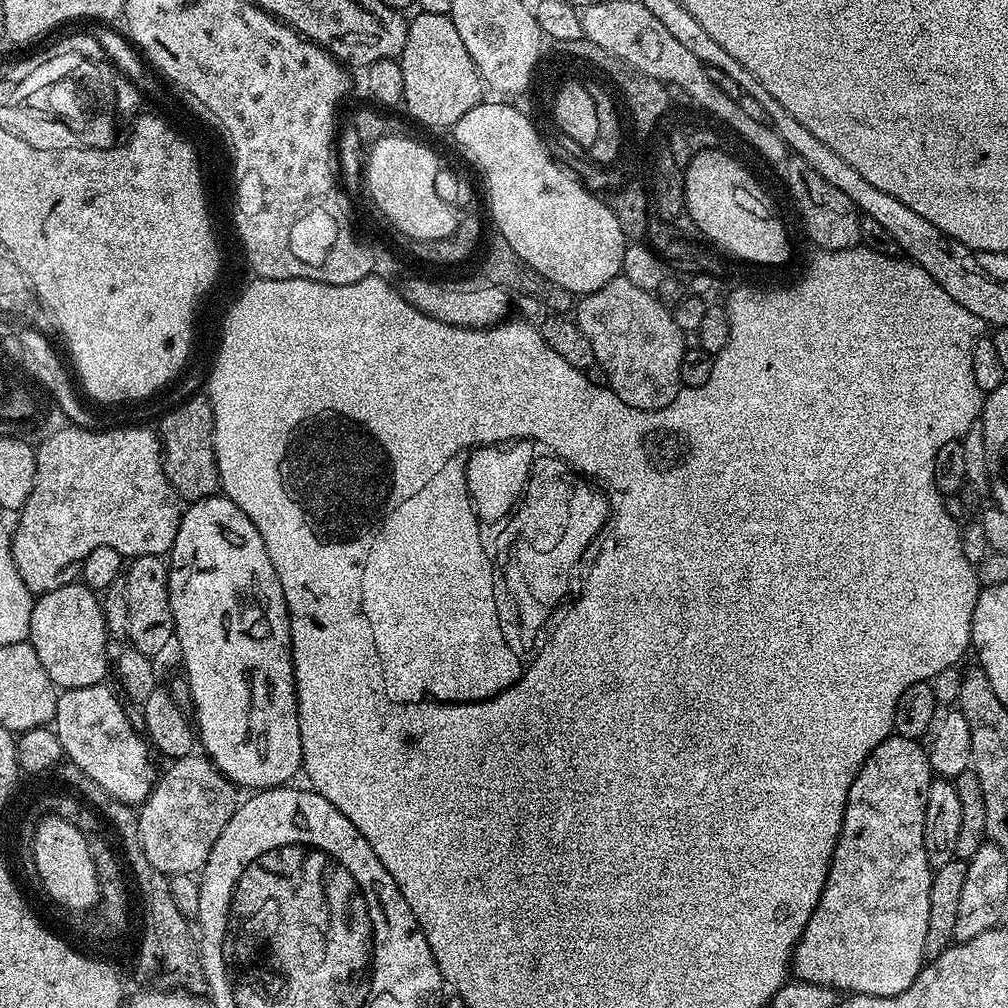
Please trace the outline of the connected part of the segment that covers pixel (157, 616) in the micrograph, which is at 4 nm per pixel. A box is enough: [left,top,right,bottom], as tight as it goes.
[122,556,176,658]

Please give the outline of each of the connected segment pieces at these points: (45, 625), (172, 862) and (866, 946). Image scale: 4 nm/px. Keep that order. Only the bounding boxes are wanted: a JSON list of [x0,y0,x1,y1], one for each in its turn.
[[27,582,110,690],[134,755,238,877],[791,735,934,996]]

